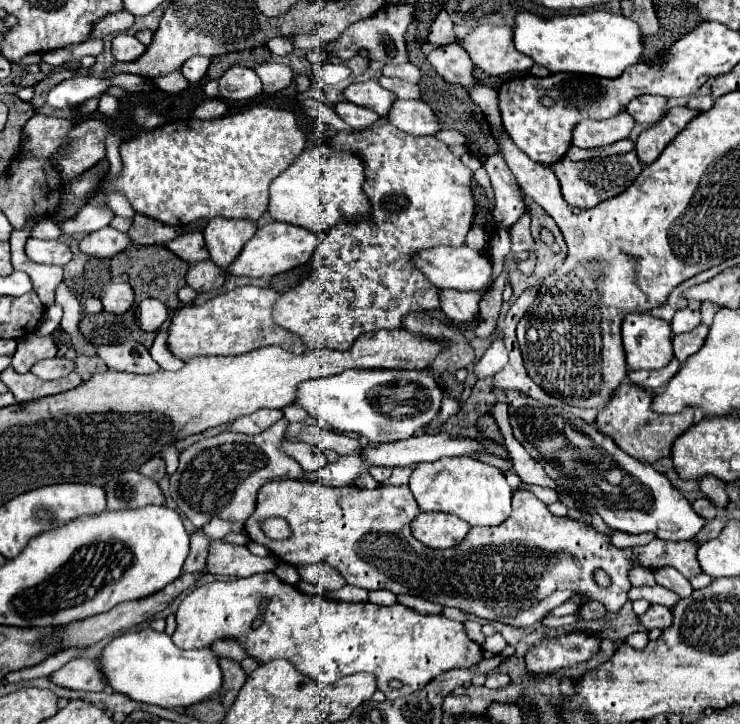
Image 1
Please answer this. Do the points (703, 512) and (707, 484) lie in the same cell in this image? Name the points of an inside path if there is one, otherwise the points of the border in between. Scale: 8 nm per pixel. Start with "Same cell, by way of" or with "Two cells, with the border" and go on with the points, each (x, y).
Two cells, with the border (702, 495), (708, 497), (717, 507)

